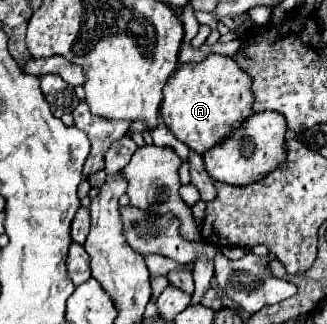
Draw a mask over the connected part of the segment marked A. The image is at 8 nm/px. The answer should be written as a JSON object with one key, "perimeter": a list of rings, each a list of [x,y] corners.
{"perimeter":[[[208,55],[200,63],[182,65],[170,77],[170,81],[164,85],[160,113],[166,127],[178,141],[202,155],[212,145],[218,145],[230,137],[230,133],[252,115],[252,105],[252,77],[232,57]]]}

